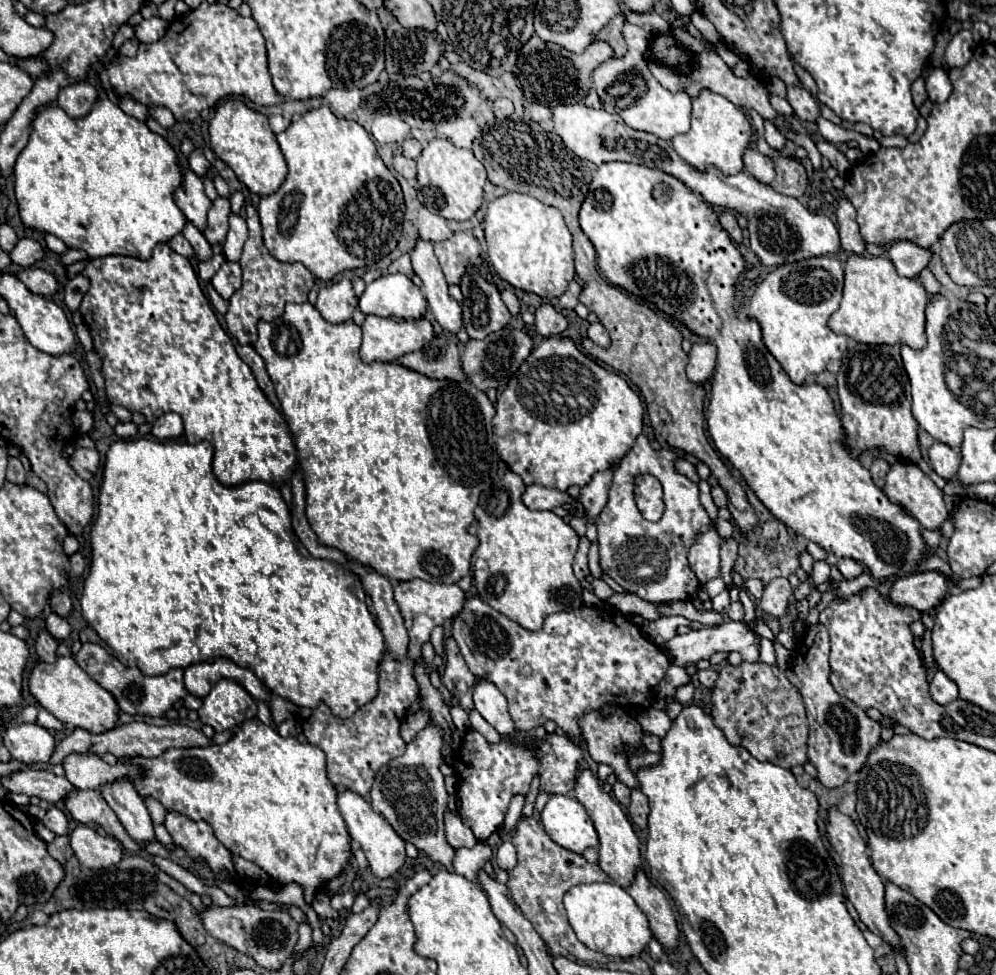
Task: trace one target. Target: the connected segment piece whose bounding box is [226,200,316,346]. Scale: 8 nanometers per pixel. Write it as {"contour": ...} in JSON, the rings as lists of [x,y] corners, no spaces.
{"contour":[[[246,200],[246,210],[248,210],[248,240],[244,242],[244,252],[240,258],[242,266],[242,288],[230,298],[230,308],[226,312],[226,326],[234,342],[246,346],[254,344],[258,340],[258,322],[272,322],[274,318],[282,316],[282,310],[288,302],[306,302],[306,296],[310,288],[314,286],[314,276],[300,264],[284,264],[278,262],[264,246],[262,242],[262,230],[260,230],[260,220],[256,208]]]}

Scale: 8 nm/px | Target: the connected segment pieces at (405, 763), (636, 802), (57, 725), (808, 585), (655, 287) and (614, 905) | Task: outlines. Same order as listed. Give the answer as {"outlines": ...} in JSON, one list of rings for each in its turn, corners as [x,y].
{"outlines":[[[[426,726],[414,738],[414,742],[408,744],[402,756],[382,766],[372,784],[368,802],[370,806],[374,806],[374,810],[378,810],[378,814],[382,814],[382,818],[386,818],[386,822],[390,822],[390,826],[400,834],[400,838],[412,842],[432,862],[438,862],[448,868],[452,862],[454,848],[446,842],[444,834],[444,810],[448,794],[444,788],[444,776],[440,772],[442,762],[440,748],[442,748],[440,730]]],[[[638,788],[632,790],[632,804],[630,804],[628,812],[630,812],[632,822],[634,822],[640,830],[646,830],[646,828],[648,828],[650,808],[648,808],[648,798],[642,794],[642,790],[638,790]]],[[[40,708],[36,724],[42,726],[42,728],[46,728],[46,730],[62,730],[62,722],[54,714],[50,714],[48,710],[44,710],[44,708]]],[[[808,574],[808,578],[806,578],[804,582],[800,582],[798,588],[794,588],[794,598],[796,598],[796,600],[804,600],[804,598],[808,598],[808,594],[810,594],[812,588],[814,588],[812,574]]],[[[606,162],[590,182],[590,192],[580,208],[580,226],[594,244],[598,266],[610,284],[674,316],[718,348],[710,406],[706,412],[708,432],[716,450],[740,470],[760,502],[796,534],[820,544],[838,558],[862,562],[878,580],[914,572],[926,550],[920,524],[898,504],[892,504],[886,494],[874,486],[870,472],[848,456],[842,446],[842,424],[830,394],[820,384],[794,384],[764,346],[760,324],[748,316],[740,318],[736,288],[746,260],[730,234],[720,226],[712,206],[706,206],[698,194],[686,190],[686,184],[662,170],[626,162]]],[[[578,884],[566,892],[564,902],[570,926],[574,928],[578,940],[590,950],[598,950],[618,958],[632,958],[640,956],[648,942],[654,938],[646,916],[630,898],[630,894],[618,884]]]]}

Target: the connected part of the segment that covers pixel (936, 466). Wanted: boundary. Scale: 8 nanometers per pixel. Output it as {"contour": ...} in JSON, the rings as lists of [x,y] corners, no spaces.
{"contour":[[[934,442],[928,450],[928,458],[930,458],[932,470],[944,480],[950,480],[956,476],[958,466],[960,466],[960,454],[956,454],[950,446],[942,442]]]}

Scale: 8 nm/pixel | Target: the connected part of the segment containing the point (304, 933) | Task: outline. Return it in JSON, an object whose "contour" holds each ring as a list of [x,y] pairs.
{"contour":[[[302,922],[300,928],[298,928],[298,934],[300,934],[300,938],[298,938],[298,944],[296,944],[296,950],[294,952],[296,954],[302,954],[312,944],[312,928],[310,928],[310,924]]]}

